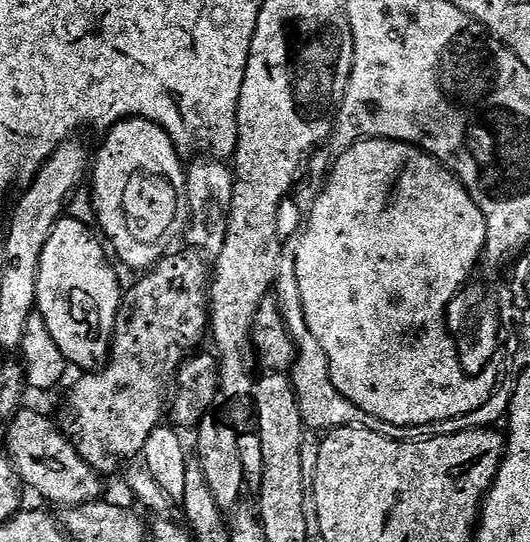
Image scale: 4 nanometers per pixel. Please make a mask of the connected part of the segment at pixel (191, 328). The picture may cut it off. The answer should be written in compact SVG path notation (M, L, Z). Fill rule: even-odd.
M186 247L185 252L177 252L174 256L168 254L162 255L152 268L144 273L145 276L138 284L128 285L127 291L122 295L121 305L117 311L115 318L115 326L113 327L113 338L109 345L109 355L111 359L104 366L86 371L73 384L73 389L69 392L69 405L65 408L65 413L59 419L59 427L62 432L68 436L69 440L75 447L77 453L81 455L99 474L105 472L113 472L120 466L121 460L127 460L131 456L140 457L147 446L147 438L151 438L151 434L155 429L162 427L164 418L167 416L167 397L171 392L171 381L174 379L175 373L178 371L179 365L186 359L187 354L202 347L201 339L206 339L207 329L209 328L209 281L211 279L211 264L208 259L197 249Z

